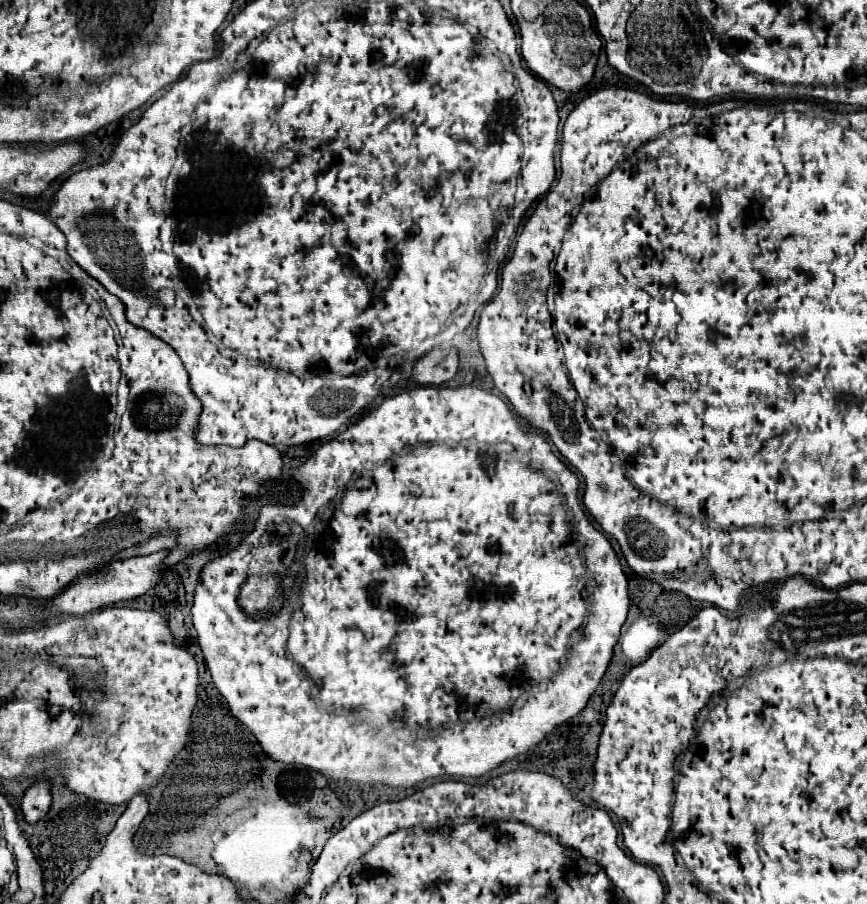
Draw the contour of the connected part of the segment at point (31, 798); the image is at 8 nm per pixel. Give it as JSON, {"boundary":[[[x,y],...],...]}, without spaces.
{"boundary":[[[37,782],[33,784],[21,802],[21,812],[27,824],[39,822],[51,806],[51,792],[49,792],[49,782]]]}

